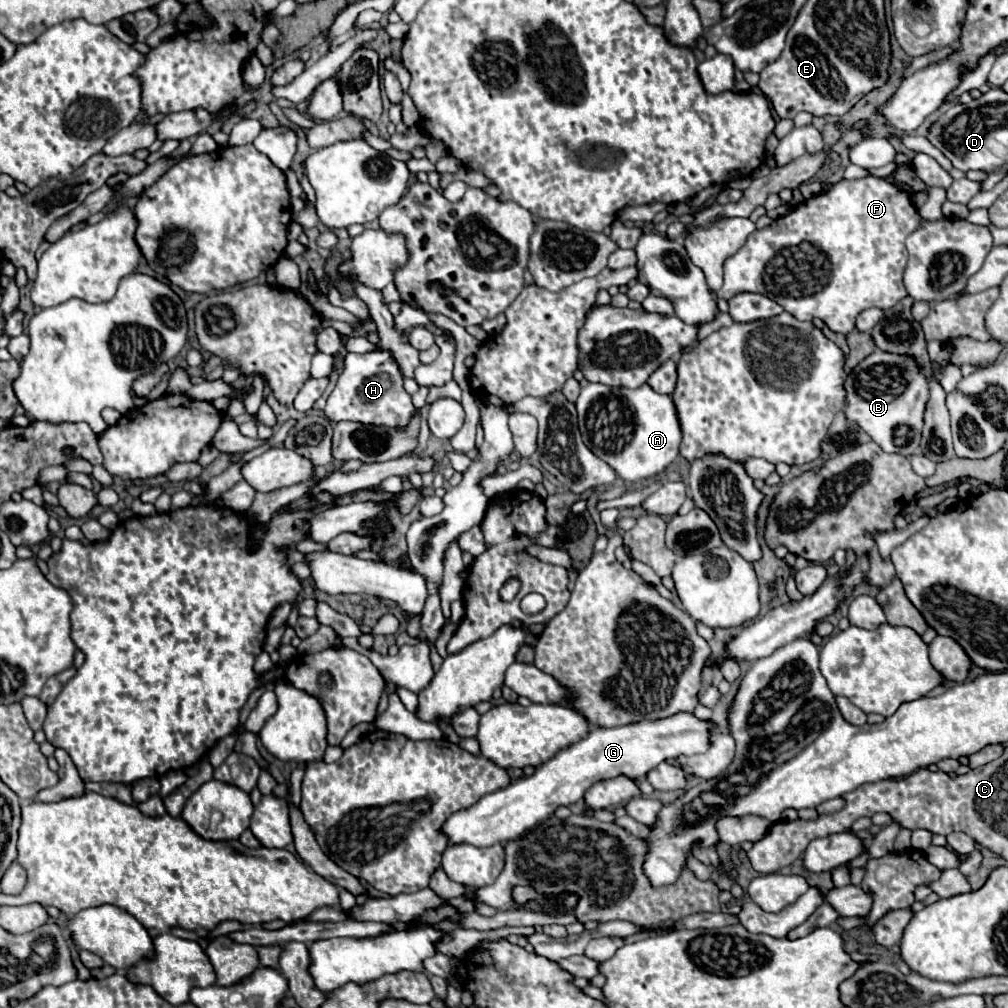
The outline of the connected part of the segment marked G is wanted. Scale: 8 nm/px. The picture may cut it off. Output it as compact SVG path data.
M677 712L669 718L641 720L617 728L595 728L587 738L557 752L531 776L523 776L503 790L483 796L471 808L455 812L445 822L443 832L449 836L449 844L467 842L473 846L493 846L497 842L515 840L545 818L553 816L559 806L569 806L581 800L595 782L617 778L619 774L639 782L665 760L707 752L711 734L713 722L701 720L691 712Z

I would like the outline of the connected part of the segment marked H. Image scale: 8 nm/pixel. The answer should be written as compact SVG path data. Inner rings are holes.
M379 348L367 354L347 354L337 386L327 398L325 416L333 422L351 420L361 424L377 424L387 428L407 428L409 420L419 414L411 396L403 388L403 374L391 350Z

